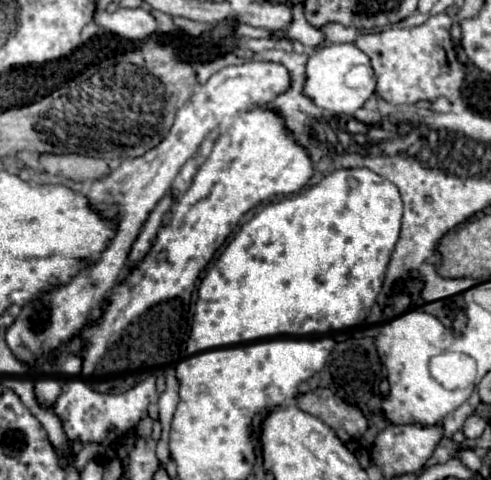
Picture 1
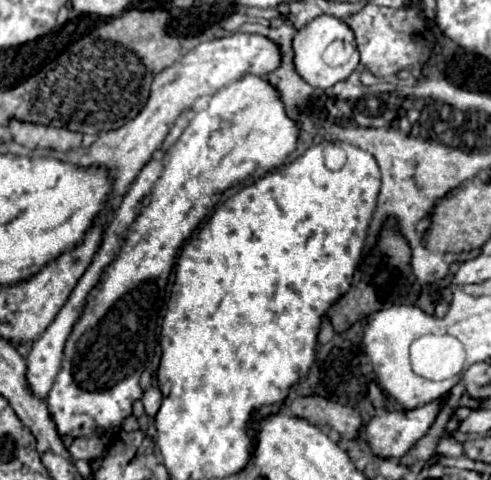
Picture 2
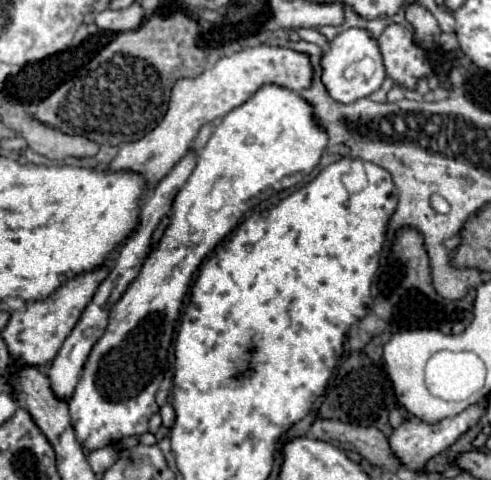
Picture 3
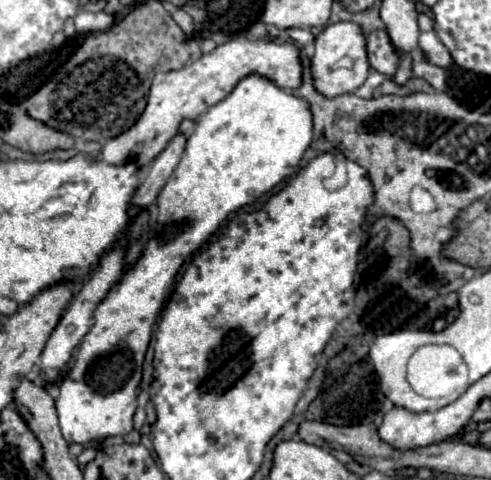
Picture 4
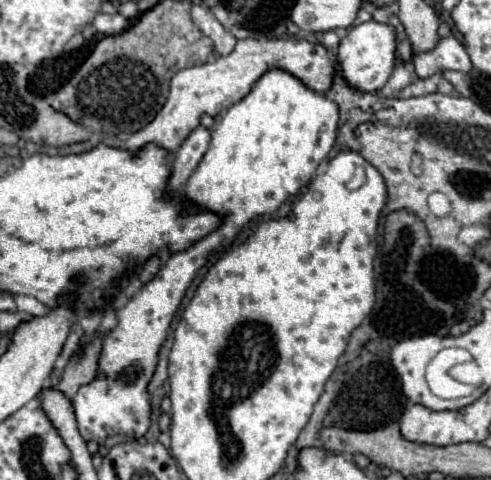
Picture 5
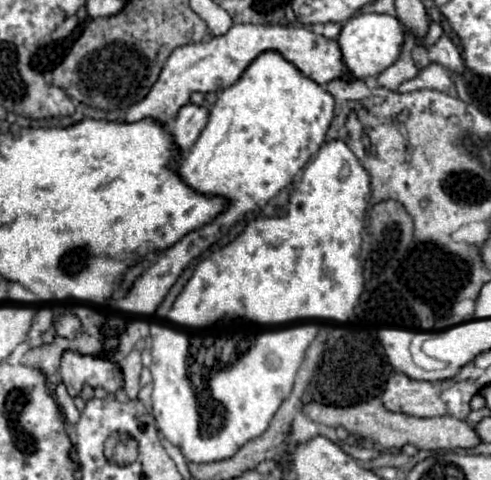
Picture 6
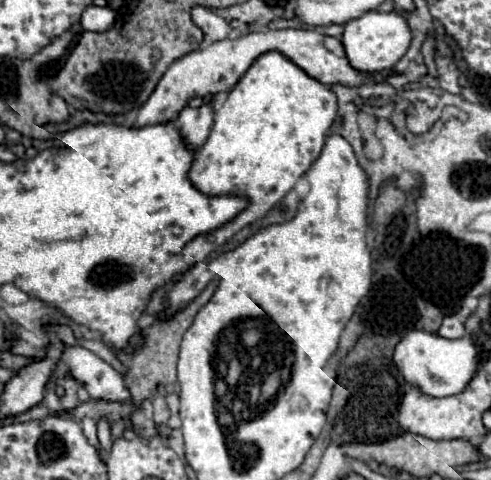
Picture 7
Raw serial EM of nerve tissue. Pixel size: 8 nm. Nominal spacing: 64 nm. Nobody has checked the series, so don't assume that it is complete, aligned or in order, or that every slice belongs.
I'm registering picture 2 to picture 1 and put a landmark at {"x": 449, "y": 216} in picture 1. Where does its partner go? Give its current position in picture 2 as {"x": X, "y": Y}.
{"x": 428, "y": 185}

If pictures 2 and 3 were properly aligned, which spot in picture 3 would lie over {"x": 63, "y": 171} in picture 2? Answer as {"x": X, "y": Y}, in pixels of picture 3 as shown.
{"x": 82, "y": 186}

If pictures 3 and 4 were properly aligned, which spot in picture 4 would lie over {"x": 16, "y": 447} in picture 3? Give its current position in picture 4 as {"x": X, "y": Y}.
{"x": 0, "y": 448}

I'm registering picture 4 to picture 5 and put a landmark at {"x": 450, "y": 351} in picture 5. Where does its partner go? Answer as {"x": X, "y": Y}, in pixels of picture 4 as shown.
{"x": 432, "y": 348}

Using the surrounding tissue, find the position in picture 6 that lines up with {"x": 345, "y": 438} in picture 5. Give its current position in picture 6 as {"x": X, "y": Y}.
{"x": 324, "y": 410}

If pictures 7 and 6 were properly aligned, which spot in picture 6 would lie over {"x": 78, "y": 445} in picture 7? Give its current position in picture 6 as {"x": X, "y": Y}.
{"x": 49, "y": 398}

